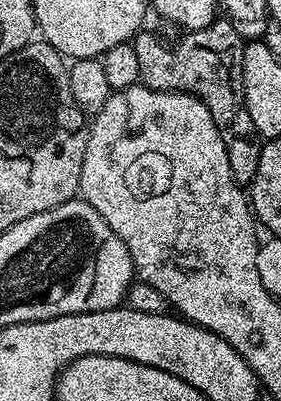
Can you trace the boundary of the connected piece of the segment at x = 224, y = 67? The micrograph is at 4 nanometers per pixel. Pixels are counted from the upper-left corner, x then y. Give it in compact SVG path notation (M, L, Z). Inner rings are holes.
M216 18L209 26L196 32L184 31L176 44L166 44L161 37L147 31L140 31L133 40L137 63L141 66L139 79L143 87L158 92L187 92L205 102L225 142L233 178L240 186L250 185L257 174L257 162L261 162L264 141L257 126L253 126L253 118L249 118L249 110L245 106L243 37L233 30L225 18Z

